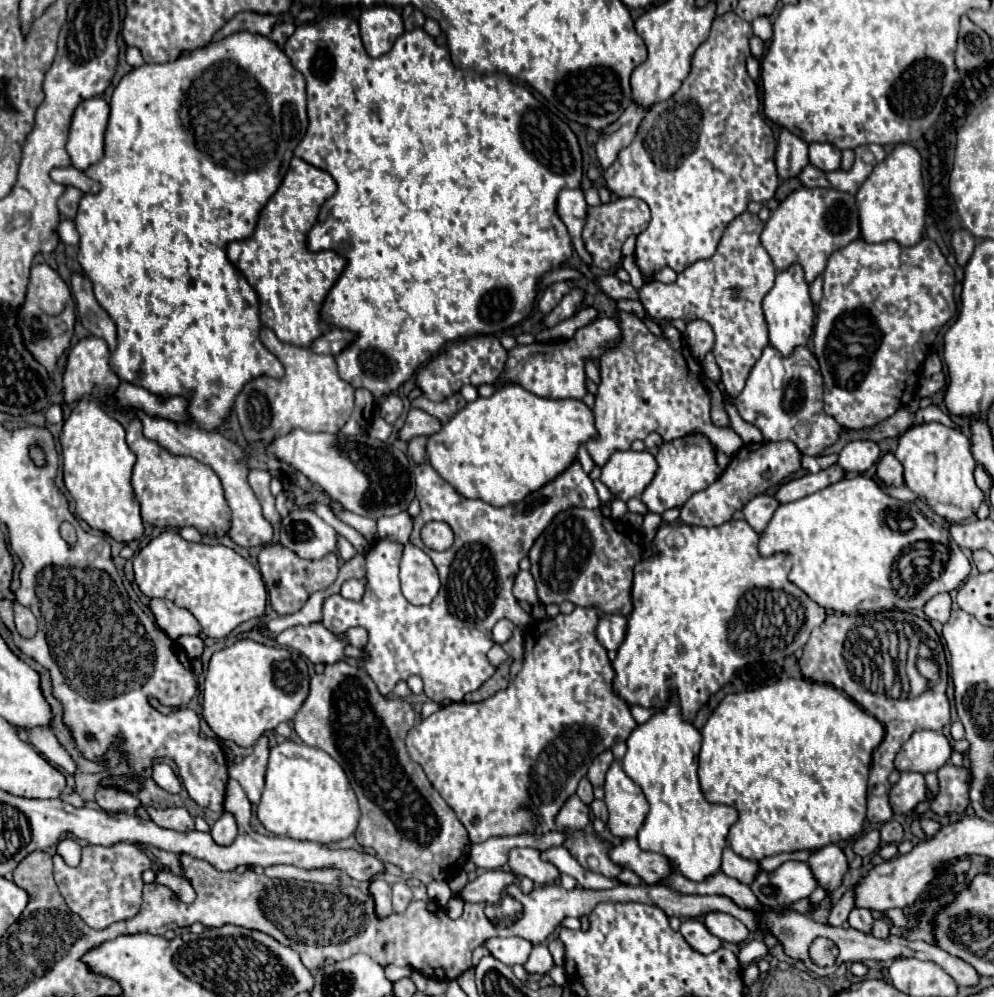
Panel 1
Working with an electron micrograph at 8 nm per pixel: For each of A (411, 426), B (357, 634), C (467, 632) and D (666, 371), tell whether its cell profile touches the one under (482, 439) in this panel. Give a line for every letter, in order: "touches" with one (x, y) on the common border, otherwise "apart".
A: touches (436, 432)
B: apart
C: touches (486, 501)
D: touches (595, 426)

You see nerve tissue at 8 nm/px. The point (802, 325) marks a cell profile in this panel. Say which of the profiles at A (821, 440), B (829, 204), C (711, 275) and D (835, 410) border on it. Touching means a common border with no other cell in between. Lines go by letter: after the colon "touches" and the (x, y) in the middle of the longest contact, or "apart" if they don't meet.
A: touches (796, 348)
B: touches (802, 269)
C: touches (762, 307)
D: touches (813, 325)

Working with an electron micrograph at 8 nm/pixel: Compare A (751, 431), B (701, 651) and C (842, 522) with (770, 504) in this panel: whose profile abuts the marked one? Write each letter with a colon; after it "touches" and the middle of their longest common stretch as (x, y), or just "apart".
A: apart
B: touches (751, 527)
C: touches (770, 519)

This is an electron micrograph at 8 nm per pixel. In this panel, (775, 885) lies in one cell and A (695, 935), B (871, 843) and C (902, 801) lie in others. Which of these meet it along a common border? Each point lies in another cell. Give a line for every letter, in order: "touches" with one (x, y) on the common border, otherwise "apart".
A: apart
B: apart
C: apart

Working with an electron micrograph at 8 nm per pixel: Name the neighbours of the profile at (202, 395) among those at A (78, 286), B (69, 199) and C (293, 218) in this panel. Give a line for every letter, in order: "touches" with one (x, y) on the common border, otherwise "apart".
A: touches (104, 309)
B: touches (78, 206)
C: touches (250, 239)

